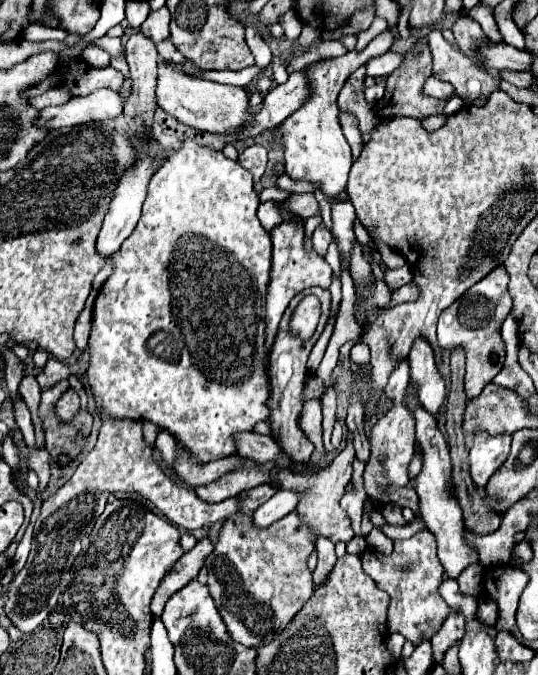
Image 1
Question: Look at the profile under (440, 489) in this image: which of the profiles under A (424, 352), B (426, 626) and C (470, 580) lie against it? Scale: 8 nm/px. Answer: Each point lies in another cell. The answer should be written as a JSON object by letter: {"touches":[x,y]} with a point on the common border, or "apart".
{"A":{"touches":[422,405]},"B":{"touches":[436,550]},"C":{"touches":[466,567]}}

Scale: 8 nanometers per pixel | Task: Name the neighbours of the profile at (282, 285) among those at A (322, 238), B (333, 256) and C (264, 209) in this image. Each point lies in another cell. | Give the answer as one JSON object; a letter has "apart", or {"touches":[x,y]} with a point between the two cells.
{"A":{"touches":[318,254]},"B":{"touches":[328,265]},"C":{"touches":[281,220]}}

